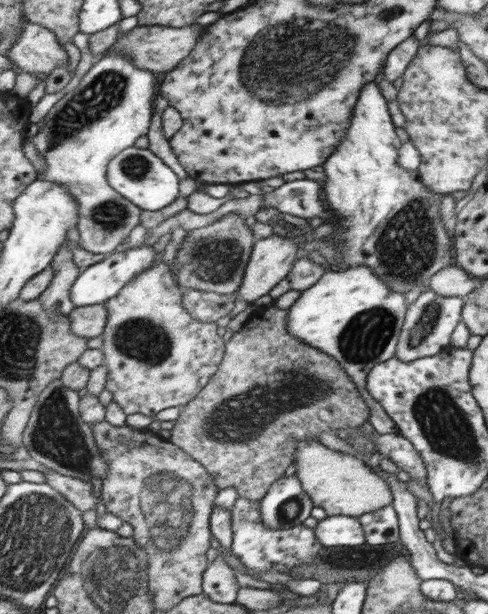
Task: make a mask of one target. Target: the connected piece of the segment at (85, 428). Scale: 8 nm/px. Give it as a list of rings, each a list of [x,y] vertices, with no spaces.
[[[62,379],[52,382],[40,394],[40,400],[31,414],[31,422],[23,434],[24,446],[31,458],[52,471],[91,484],[96,484],[96,479],[100,479],[105,487],[110,464],[105,452],[96,444],[93,426],[82,419],[80,400],[80,394],[69,390]]]

